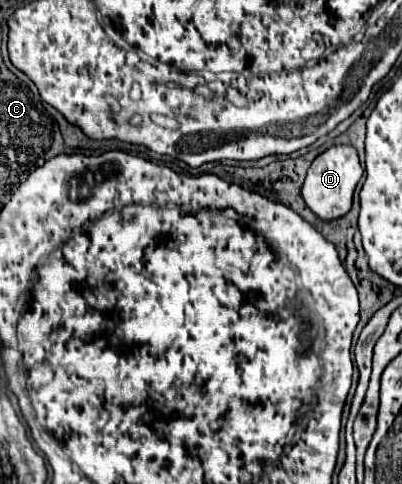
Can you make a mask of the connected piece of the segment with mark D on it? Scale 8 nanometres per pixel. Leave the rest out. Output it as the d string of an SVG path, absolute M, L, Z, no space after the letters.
M334 146L322 152L310 166L308 176L302 184L302 198L306 206L324 222L342 218L352 208L352 196L358 180L362 178L362 166L358 154L352 146Z

